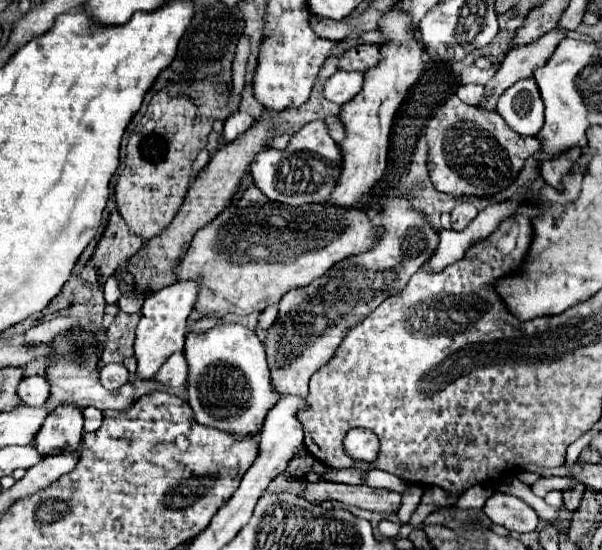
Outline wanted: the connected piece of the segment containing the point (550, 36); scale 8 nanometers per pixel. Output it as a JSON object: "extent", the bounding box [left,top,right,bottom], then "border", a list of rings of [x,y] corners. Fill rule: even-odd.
{"extent":[478,28,564,112],"border":[[[554,28],[552,32],[546,32],[546,36],[538,38],[536,42],[510,50],[504,58],[504,62],[500,64],[498,72],[494,74],[494,78],[484,86],[486,88],[486,98],[478,104],[480,110],[490,112],[496,110],[496,102],[498,98],[504,94],[506,88],[510,88],[512,84],[516,84],[518,80],[530,78],[534,68],[546,64],[546,60],[550,58],[550,54],[554,52],[556,44],[564,38],[564,30]]]}

